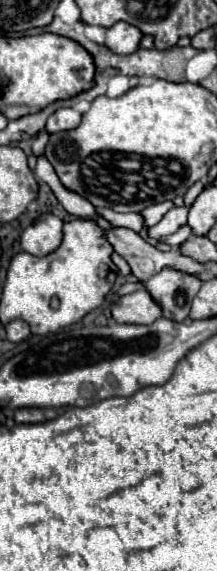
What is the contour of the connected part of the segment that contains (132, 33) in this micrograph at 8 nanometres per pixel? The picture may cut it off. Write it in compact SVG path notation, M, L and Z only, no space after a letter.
M115 23L113 27L107 29L105 45L113 53L127 55L127 53L133 53L133 51L139 49L141 39L143 39L143 33L137 27L129 25L129 23Z

